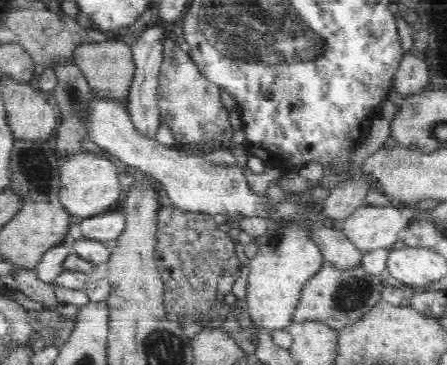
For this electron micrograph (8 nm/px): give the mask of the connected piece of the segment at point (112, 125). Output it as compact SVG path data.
M96 93L93 98L92 103L88 105L88 121L85 121L87 139L126 165L134 167L136 171L157 179L161 189L166 191L170 201L180 210L213 216L217 213L232 216L234 213L242 213L243 216L262 216L266 219L271 217L268 215L270 211L268 211L266 199L262 195L254 195L248 189L248 183L240 167L212 163L210 159L172 149L160 144L156 139L144 137L138 133L132 123L128 104L120 106L114 102L104 102L97 97Z

